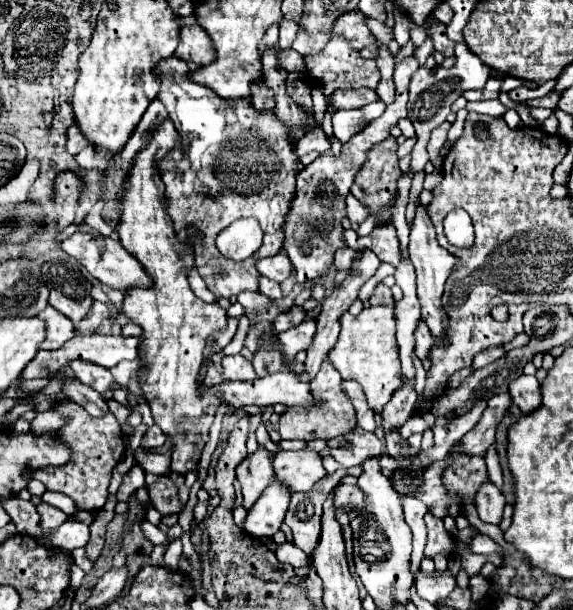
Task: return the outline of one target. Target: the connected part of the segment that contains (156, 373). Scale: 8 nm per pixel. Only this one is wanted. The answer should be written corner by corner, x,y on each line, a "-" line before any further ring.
164,119
148,135
150,137
146,147
134,157
122,191
118,193
116,209
120,213
120,223
116,231
122,247
134,255
134,259
138,259
144,271
152,277
154,285
148,289
128,289
122,313
132,323
142,327
138,357
144,367
138,371
138,383
150,405
154,423
172,441
174,451
170,473
186,475
198,463
222,399
226,401
228,409
276,403
282,403
286,407
310,407
314,401
310,397
310,387
306,383
300,383
298,377
286,369
256,381
236,381
234,385
206,387
204,381
200,381
200,369
210,365
210,359
204,355
208,341
214,331
226,329
228,315
218,303
206,303
198,299
188,285
188,273
194,267
192,243
194,239
202,239
202,233
196,227
186,227
188,241
178,241
170,215
166,213
166,189
158,173
158,161
178,145
178,131
170,119

